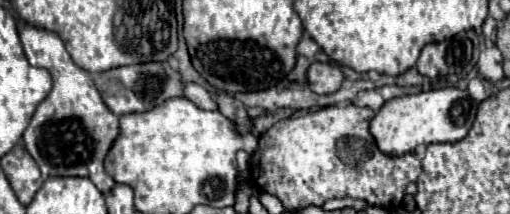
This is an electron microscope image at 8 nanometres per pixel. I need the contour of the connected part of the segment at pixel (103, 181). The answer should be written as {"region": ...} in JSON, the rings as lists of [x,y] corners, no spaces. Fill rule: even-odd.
{"region":[[[19,17],[17,29],[29,63],[45,67],[53,77],[51,93],[41,101],[23,133],[25,147],[29,145],[31,157],[41,167],[41,177],[89,177],[101,193],[107,193],[115,181],[105,173],[103,159],[113,141],[119,137],[119,117],[103,103],[89,73],[71,61],[65,43],[57,33],[29,25]]]}

